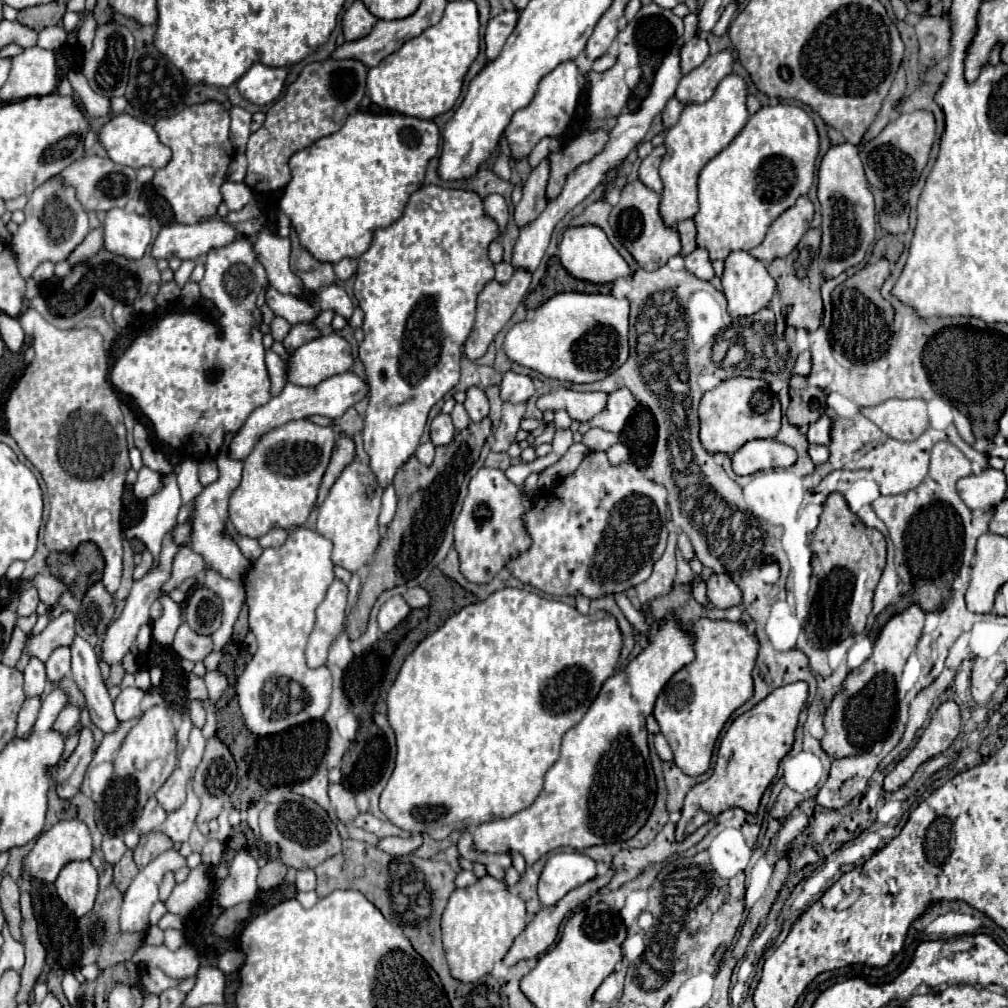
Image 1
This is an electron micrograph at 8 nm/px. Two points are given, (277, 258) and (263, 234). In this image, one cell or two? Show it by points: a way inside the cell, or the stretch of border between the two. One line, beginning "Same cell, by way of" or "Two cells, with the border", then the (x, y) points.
Same cell, by way of (275, 245)

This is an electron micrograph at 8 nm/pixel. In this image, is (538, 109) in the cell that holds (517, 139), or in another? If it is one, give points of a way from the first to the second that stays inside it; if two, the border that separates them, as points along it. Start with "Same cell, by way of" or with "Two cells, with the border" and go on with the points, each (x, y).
Same cell, by way of (510, 130)

